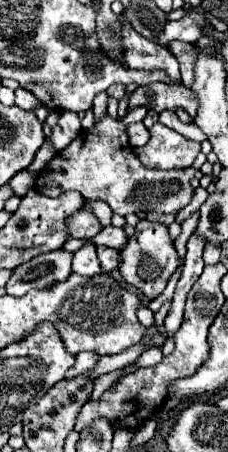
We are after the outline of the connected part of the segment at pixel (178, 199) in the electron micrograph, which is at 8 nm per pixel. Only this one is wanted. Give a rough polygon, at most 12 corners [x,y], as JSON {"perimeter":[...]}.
{"perimeter":[[105,114],[37,174],[121,216],[191,202],[193,166],[145,168]]}

